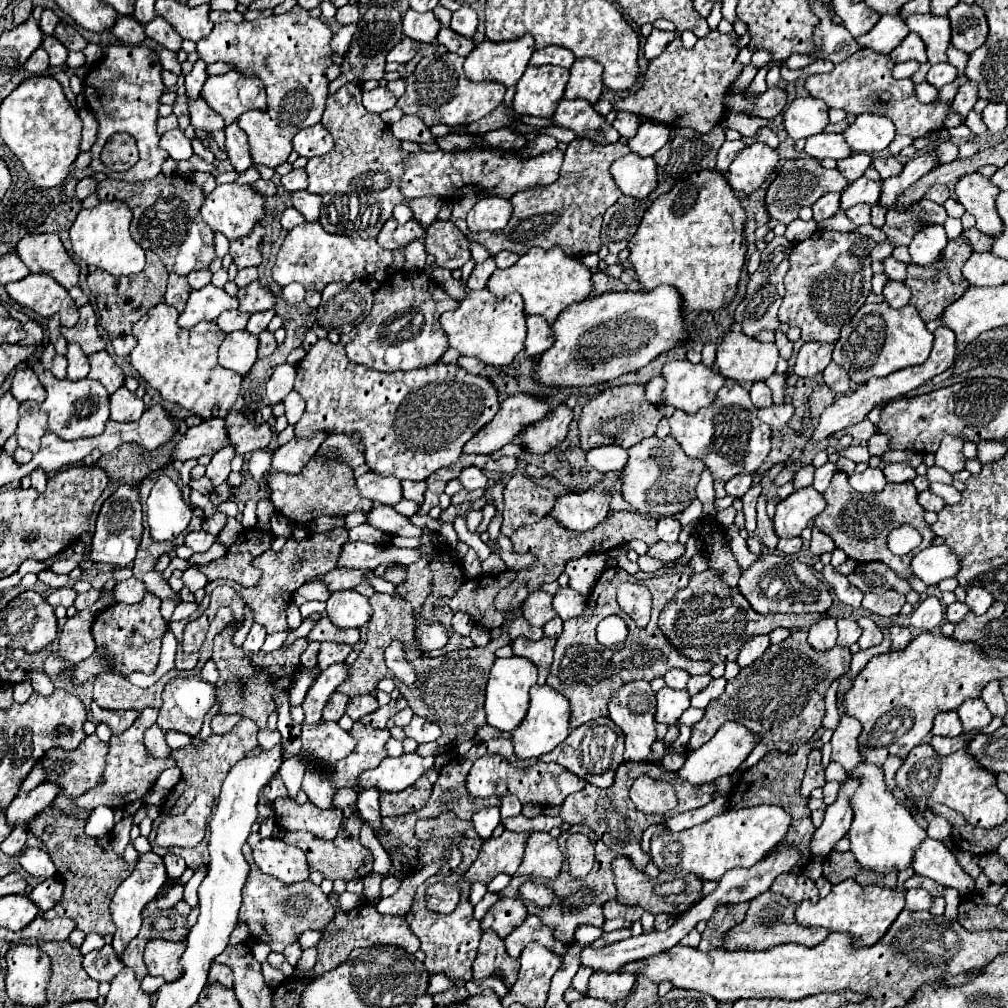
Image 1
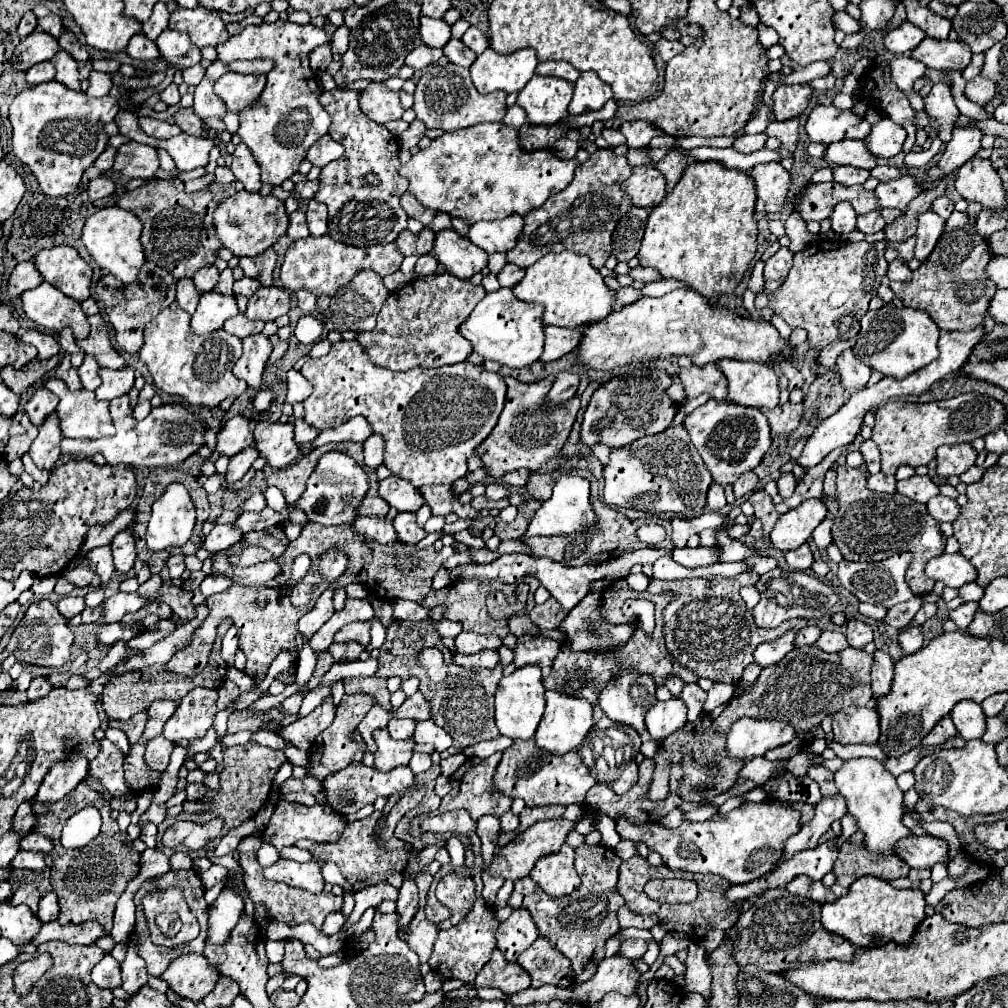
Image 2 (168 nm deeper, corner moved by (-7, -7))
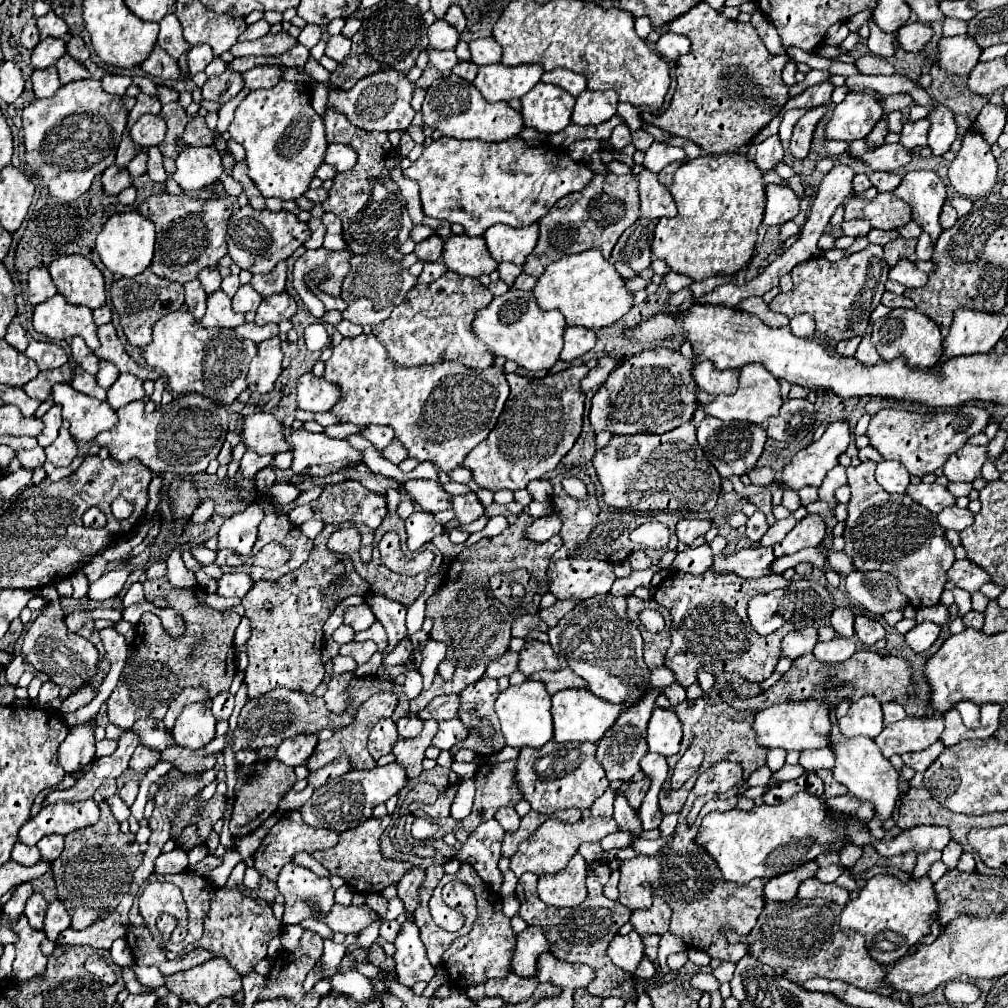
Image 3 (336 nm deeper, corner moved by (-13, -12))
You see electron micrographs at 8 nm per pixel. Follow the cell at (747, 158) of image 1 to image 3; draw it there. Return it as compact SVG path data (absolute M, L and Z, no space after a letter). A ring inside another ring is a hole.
M780 184L766 186L766 212L764 224L784 224L792 220L800 210L800 200L792 188Z

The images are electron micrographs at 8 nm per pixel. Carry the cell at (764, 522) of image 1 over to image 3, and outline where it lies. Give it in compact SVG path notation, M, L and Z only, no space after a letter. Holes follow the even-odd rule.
M762 490L762 492L758 492L758 494L752 494L752 496L748 496L748 500L750 500L752 504L756 504L760 512L766 514L768 526L772 526L772 524L776 522L774 514L772 514L772 498L770 498L770 490Z

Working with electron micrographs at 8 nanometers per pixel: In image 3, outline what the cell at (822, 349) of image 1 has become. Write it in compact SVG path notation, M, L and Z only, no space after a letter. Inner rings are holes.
M858 336L850 338L850 340L842 340L842 342L838 342L836 350L838 350L838 354L846 354L846 358L852 358L854 352L856 352L856 348L858 348L858 342L860 342Z

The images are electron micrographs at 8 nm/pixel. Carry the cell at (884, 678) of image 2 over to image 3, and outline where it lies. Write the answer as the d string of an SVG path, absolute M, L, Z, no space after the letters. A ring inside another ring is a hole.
M896 700L882 704L882 710L884 710L884 724L886 726L892 724L892 722L898 722L902 718L906 718L906 710Z

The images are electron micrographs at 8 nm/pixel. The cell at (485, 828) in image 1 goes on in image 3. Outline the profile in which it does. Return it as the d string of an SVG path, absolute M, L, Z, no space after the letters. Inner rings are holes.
M486 820L470 834L468 842L458 852L458 860L470 862L478 876L486 882L486 886L496 894L500 892L500 886L504 882L504 876L498 870L502 838L502 826L496 820Z

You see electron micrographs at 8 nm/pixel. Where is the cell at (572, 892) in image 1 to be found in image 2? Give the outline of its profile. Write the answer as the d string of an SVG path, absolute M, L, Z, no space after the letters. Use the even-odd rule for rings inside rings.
M582 845L575 850L575 869L582 879L582 885L576 893L570 897L548 897L530 877L514 881L514 891L508 901L512 909L528 909L540 935L550 941L554 949L558 949L564 957L570 959L574 973L576 973L576 983L584 983L594 977L596 967L604 959L604 945L606 941L620 929L616 913L624 905L622 895L616 891L616 881L618 881L618 867L620 859L616 853L604 845Z

